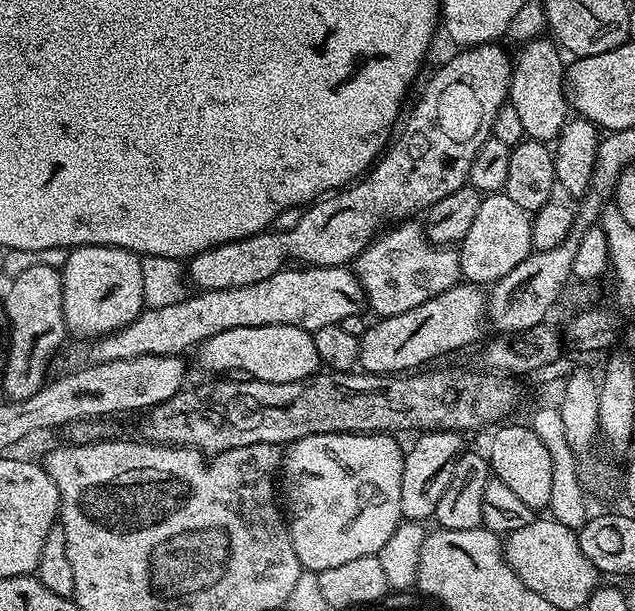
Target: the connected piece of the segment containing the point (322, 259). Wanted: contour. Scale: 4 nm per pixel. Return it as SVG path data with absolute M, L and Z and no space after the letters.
M494 42L454 51L454 56L442 68L434 70L433 77L426 82L425 89L417 100L417 105L410 110L409 117L408 112L404 117L405 125L403 120L395 139L386 147L368 175L348 185L344 190L308 205L300 213L302 216L290 226L289 232L256 232L253 236L244 236L242 240L232 240L189 257L187 276L189 272L194 289L210 292L251 286L255 282L263 282L263 278L271 278L271 274L280 272L289 261L314 268L352 265L352 260L356 261L361 251L373 243L390 222L416 217L416 212L424 213L432 208L435 202L439 202L439 198L447 198L447 194L455 194L455 190L466 187L471 162L475 154L479 154L479 146L483 146L483 142L492 137L495 114L499 114L499 110L509 99L509 83L513 77L514 61L500 48L501 46L500 43Z

